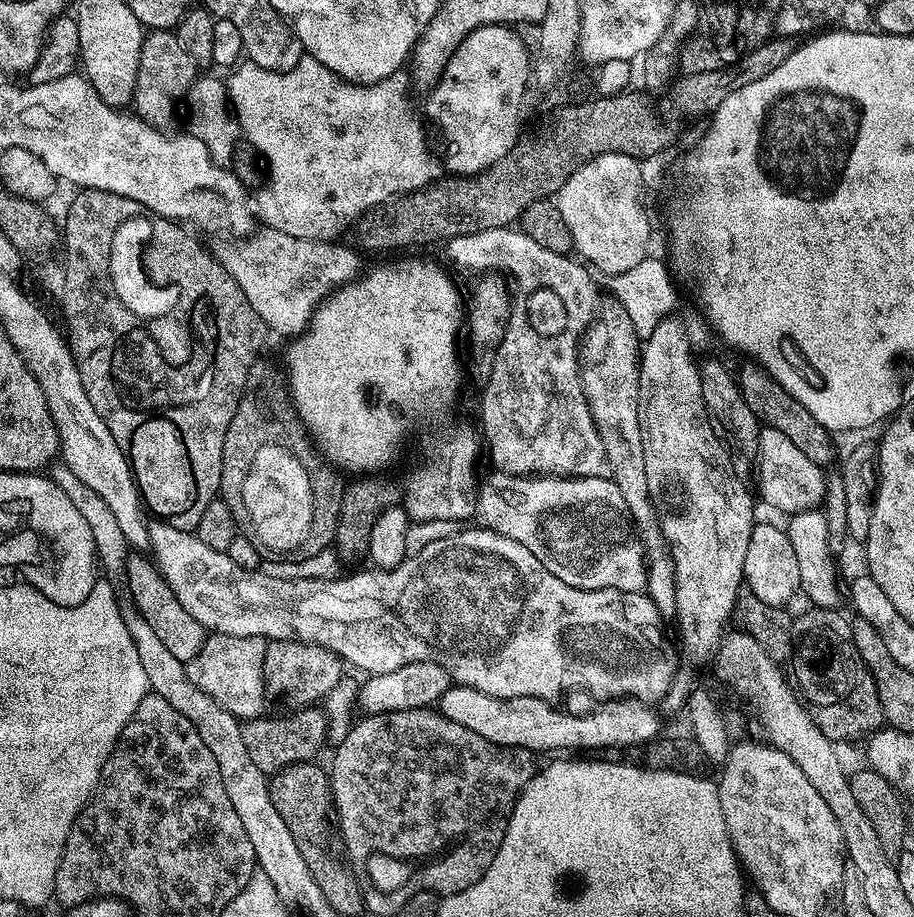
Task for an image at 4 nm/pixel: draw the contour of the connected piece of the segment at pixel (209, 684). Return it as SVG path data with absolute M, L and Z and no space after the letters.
M209 635L198 655L187 665L186 672L198 690L206 693L232 716L244 722L257 719L261 715L265 643L261 636Z

